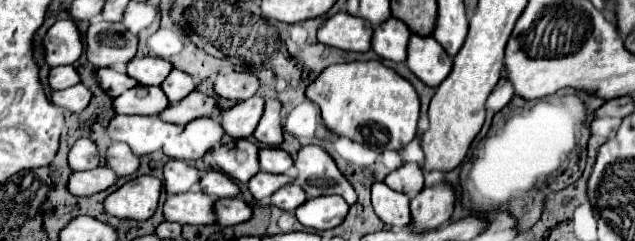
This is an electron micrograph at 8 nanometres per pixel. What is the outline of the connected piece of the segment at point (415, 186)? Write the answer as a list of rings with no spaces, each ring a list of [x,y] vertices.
[[[406,162],[400,168],[396,168],[394,172],[390,172],[384,182],[396,192],[404,192],[408,196],[414,196],[424,188],[422,166],[416,162]]]

